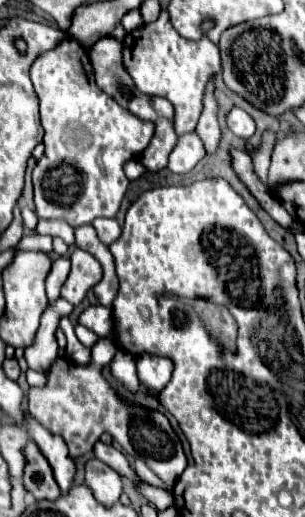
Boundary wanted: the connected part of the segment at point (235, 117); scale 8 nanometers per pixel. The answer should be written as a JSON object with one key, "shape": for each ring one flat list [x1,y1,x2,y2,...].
{"shape":[[231,108,231,112,227,114,227,126,239,138,249,138,255,132,253,118,241,108]]}

